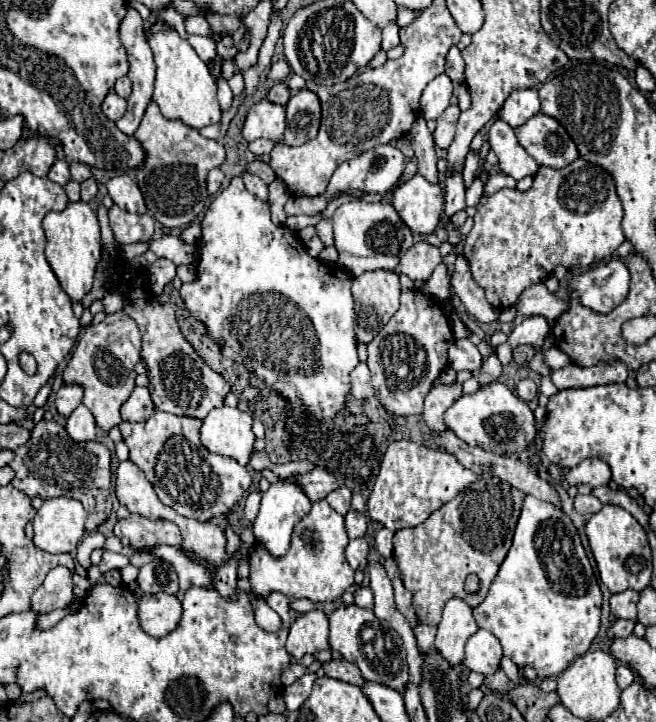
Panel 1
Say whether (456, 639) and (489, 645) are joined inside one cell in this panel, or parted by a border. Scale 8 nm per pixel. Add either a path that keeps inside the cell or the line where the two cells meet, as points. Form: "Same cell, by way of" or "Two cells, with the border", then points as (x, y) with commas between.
Two cells, with the border (462, 667), (463, 660), (465, 657), (466, 643), (468, 642), (468, 639), (470, 639), (470, 637), (474, 635), (476, 631), (478, 631), (479, 628)

